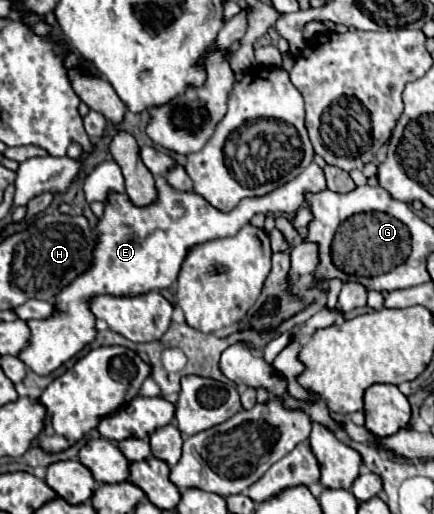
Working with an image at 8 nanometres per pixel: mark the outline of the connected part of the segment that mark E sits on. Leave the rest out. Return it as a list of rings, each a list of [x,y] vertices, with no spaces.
[[[311,163],[299,177],[287,185],[271,191],[265,197],[243,199],[233,211],[221,213],[195,193],[173,191],[163,177],[157,177],[157,203],[149,207],[135,207],[127,195],[109,195],[105,215],[97,225],[99,243],[93,251],[93,265],[67,285],[59,295],[57,309],[51,319],[27,321],[31,337],[27,347],[17,355],[37,375],[49,375],[77,355],[95,339],[95,317],[89,311],[89,301],[95,295],[141,295],[147,291],[161,291],[177,281],[179,269],[195,245],[219,237],[235,235],[255,213],[295,213],[305,203],[305,191],[323,191],[325,175],[317,163]]]

